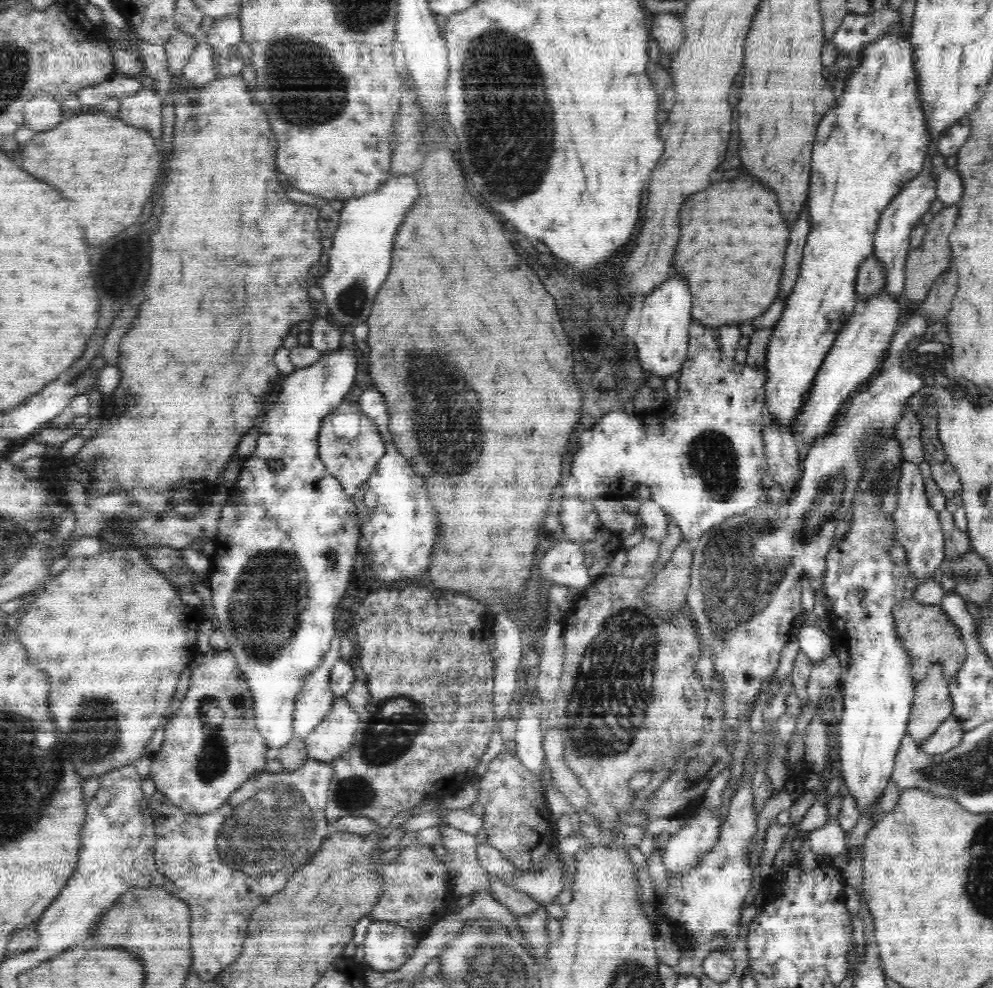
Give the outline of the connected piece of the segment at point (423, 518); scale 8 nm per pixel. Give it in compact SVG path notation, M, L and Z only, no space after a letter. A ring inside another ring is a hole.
M371 386L358 398L357 405L372 419L386 449L374 467L374 472L351 496L360 519L358 552L369 553L372 556L371 568L374 570L374 577L380 582L385 582L385 586L426 579L433 548L439 539L439 530L436 530L436 512L430 504L425 482L422 482L422 478L418 478L409 466L408 459L404 459L397 451L396 443L389 431L389 412L382 393ZM366 496L374 496L376 506L366 506Z

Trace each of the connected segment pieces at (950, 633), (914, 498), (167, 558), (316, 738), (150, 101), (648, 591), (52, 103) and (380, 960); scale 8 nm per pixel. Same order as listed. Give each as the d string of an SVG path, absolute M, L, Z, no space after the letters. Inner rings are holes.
M902 599L892 609L894 617L895 633L911 658L911 675L918 682L928 674L932 666L939 664L943 675L952 678L966 658L964 641L960 631L952 624L948 615L938 605L924 605L912 599Z
M905 461L900 465L898 480L898 506L891 513L895 539L906 552L908 578L914 577L919 583L933 578L934 572L942 567L944 561L945 538L941 529L939 513L935 512L926 497L924 476L916 463Z
M159 546L158 548L144 548L143 555L154 569L161 571L170 584L174 586L190 586L190 584L208 583L206 575L198 575L192 572L183 560L183 550ZM184 562L184 563L183 563Z
M335 697L332 710L328 711L328 715L320 722L319 726L316 726L316 729L312 730L312 734L305 740L307 756L309 759L322 762L330 762L340 758L352 747L358 728L359 713L352 709L345 697Z
M142 87L119 100L118 117L130 126L148 130L156 140L162 138L162 99L156 90Z
M682 538L672 552L670 560L658 571L643 590L643 599L662 618L672 618L685 607L690 586L693 551L684 547L689 540Z
M38 93L24 105L24 124L34 132L44 132L62 122L62 112L65 107L58 103L50 93Z
M372 920L363 940L363 960L378 972L398 970L410 960L417 944L413 931L391 922Z

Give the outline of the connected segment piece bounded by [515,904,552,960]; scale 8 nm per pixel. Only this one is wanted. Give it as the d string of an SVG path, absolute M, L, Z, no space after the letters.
M540 906L527 915L515 915L515 922L521 930L523 938L527 942L528 951L537 958L544 960L546 950L552 940L548 938L548 912L546 908Z

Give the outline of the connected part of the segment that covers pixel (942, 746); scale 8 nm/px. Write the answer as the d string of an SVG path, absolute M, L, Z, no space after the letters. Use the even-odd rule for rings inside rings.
M952 714L940 728L936 729L936 733L931 738L919 744L919 748L928 755L942 755L943 752L956 748L964 734L963 723Z

